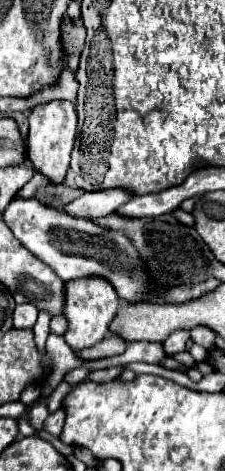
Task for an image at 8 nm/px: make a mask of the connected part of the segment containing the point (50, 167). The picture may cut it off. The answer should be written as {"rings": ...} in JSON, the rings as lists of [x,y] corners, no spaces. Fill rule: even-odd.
{"rings":[[[51,100],[45,104],[39,104],[29,114],[29,160],[35,166],[35,170],[49,176],[55,184],[65,180],[65,174],[69,170],[71,150],[77,136],[77,110],[75,104],[69,100]]]}

